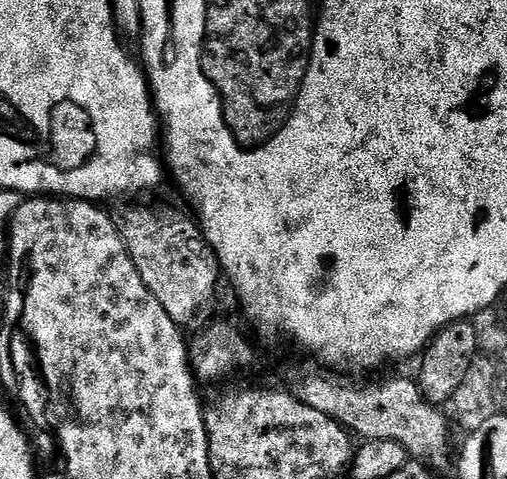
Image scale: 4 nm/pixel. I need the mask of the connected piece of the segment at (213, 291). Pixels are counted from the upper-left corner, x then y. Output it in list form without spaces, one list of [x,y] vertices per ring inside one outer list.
[[[126,202],[123,208],[113,209],[114,224],[140,278],[144,278],[144,286],[148,286],[156,302],[164,306],[164,314],[179,326],[187,326],[213,302],[218,292],[218,280],[223,279],[222,267],[218,265],[216,254],[210,249],[202,229],[189,215],[186,217],[178,208],[153,208],[150,204],[138,203],[142,202]]]

